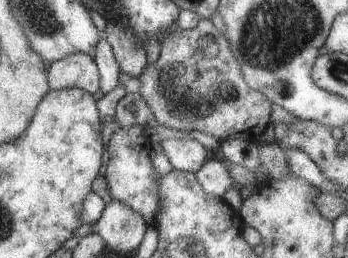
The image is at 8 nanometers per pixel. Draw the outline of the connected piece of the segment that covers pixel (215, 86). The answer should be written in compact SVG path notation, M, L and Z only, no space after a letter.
M201 19L191 29L174 26L164 34L160 43L160 56L153 63L148 63L138 77L139 93L149 104L158 125L162 124L162 126L186 132L198 131L214 137L218 143L234 134L249 132L258 136L265 131L264 126L270 120L272 104L266 95L254 90L245 81L245 75L242 74L241 65L233 53L228 36L224 36L224 33L220 34L210 19Z

